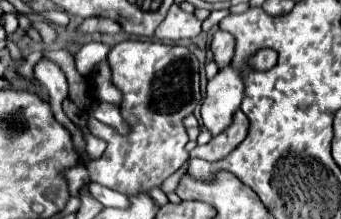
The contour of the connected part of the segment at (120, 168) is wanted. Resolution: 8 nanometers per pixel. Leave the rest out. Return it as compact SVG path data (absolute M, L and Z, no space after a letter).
M121 41L109 51L107 61L113 71L113 83L123 91L119 109L131 125L131 133L119 135L115 129L91 117L87 127L91 135L107 141L107 149L103 157L87 163L87 169L91 181L135 197L147 193L147 187L159 187L189 159L185 151L189 137L183 119L201 101L199 61L183 45L165 45L159 41Z

